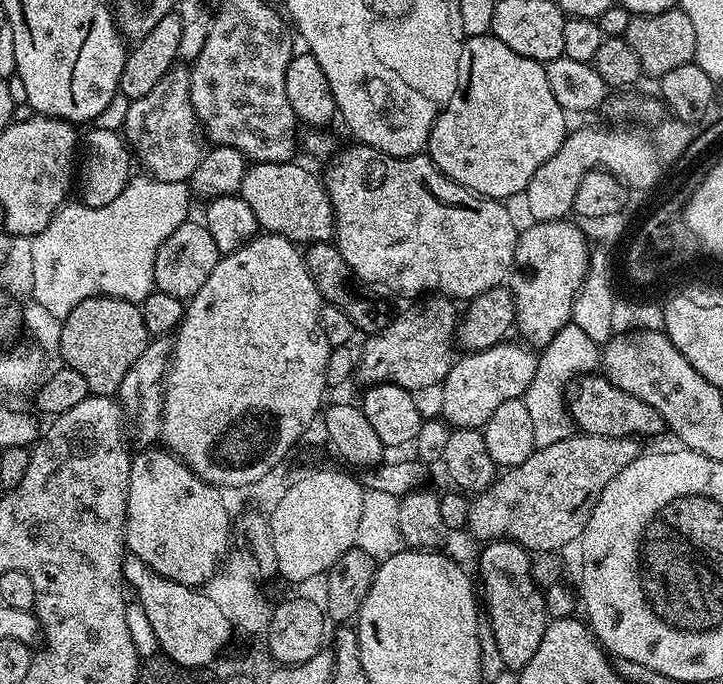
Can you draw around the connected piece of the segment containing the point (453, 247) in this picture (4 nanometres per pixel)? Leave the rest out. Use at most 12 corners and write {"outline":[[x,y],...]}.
{"outline":[[427,154],[322,179],[357,281],[467,302],[509,279],[501,201]]}

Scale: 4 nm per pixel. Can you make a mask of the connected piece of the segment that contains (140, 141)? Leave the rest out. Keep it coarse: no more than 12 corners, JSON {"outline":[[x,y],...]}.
{"outline":[[189,69],[131,101],[122,129],[147,175],[191,181],[202,129]]}

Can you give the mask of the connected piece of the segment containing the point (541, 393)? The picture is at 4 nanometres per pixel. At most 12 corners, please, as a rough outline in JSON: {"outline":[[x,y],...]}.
{"outline":[[568,323],[539,351],[522,399],[536,448],[571,435],[566,389],[599,367]]}

